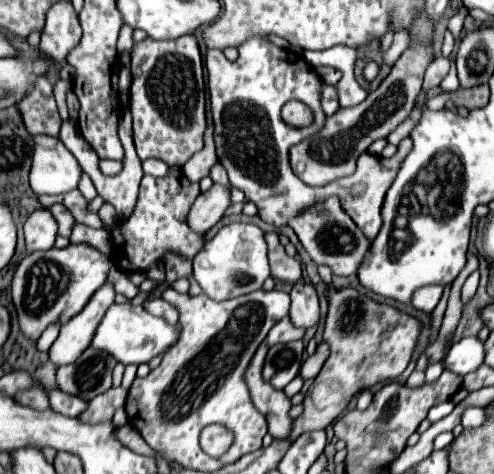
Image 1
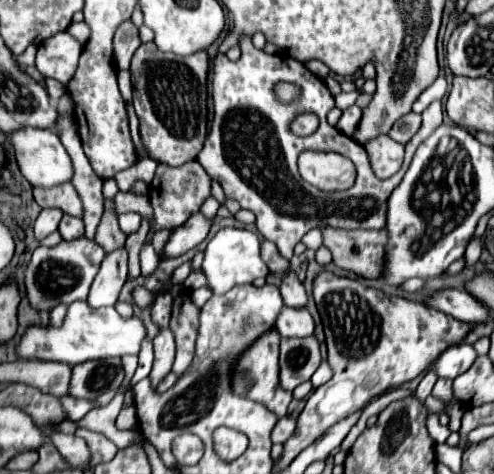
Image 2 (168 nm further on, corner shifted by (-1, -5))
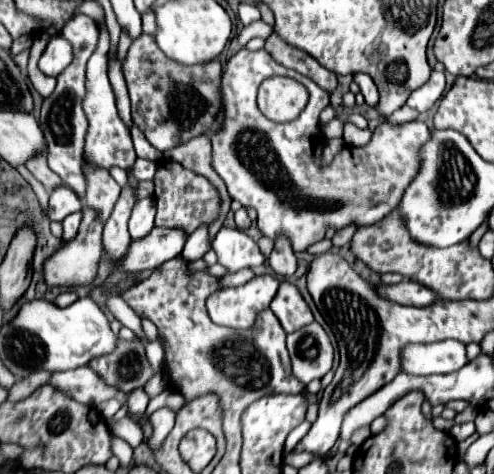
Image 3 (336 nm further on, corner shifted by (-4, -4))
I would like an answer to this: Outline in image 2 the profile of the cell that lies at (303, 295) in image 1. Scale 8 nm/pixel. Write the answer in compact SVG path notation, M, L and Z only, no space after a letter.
M288 267L282 275L282 285L280 285L282 299L288 307L304 307L306 305L306 291L304 285L298 281L296 273L292 267Z

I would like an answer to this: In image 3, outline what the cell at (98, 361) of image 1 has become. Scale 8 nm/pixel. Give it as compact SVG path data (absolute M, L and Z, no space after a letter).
M121 342L109 356L101 356L89 362L89 368L97 372L109 386L121 392L143 388L153 376L147 360L143 342Z

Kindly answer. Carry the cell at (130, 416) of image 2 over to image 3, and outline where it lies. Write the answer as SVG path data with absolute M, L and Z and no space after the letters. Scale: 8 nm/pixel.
M143 388L133 390L129 396L129 402L127 402L129 404L129 416L135 420L139 414L143 414L147 408L147 402L149 402L149 396L143 392Z

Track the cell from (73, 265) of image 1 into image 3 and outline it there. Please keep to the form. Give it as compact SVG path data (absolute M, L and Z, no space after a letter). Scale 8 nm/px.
M89 208L89 212L83 212L83 220L79 226L79 232L73 240L67 240L59 250L55 250L43 264L43 276L47 286L57 288L79 288L79 286L91 286L97 278L99 260L103 254L103 240L101 240L103 224L97 220L97 214Z

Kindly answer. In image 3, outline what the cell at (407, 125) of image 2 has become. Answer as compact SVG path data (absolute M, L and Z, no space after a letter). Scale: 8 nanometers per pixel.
M403 106L403 108L399 108L387 122L393 124L393 126L401 126L401 124L407 124L407 122L417 120L417 116L419 116L417 110L413 110L413 108L409 108L409 106Z

